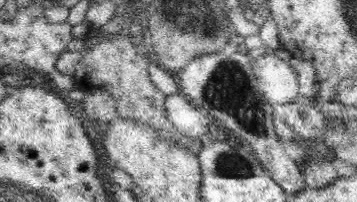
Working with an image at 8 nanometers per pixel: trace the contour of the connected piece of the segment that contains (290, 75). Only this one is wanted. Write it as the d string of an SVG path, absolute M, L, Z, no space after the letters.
M266 53L252 62L258 87L273 105L299 100L296 72L287 61L274 53Z

